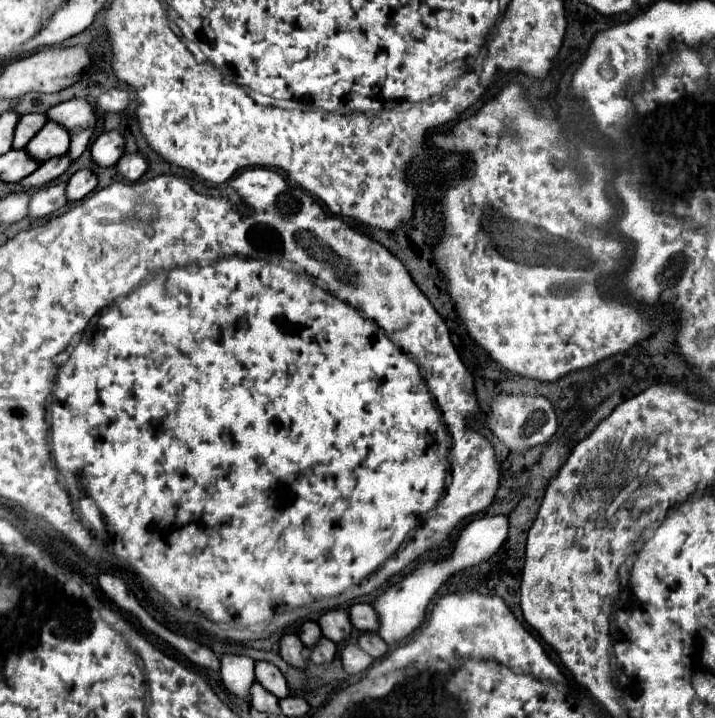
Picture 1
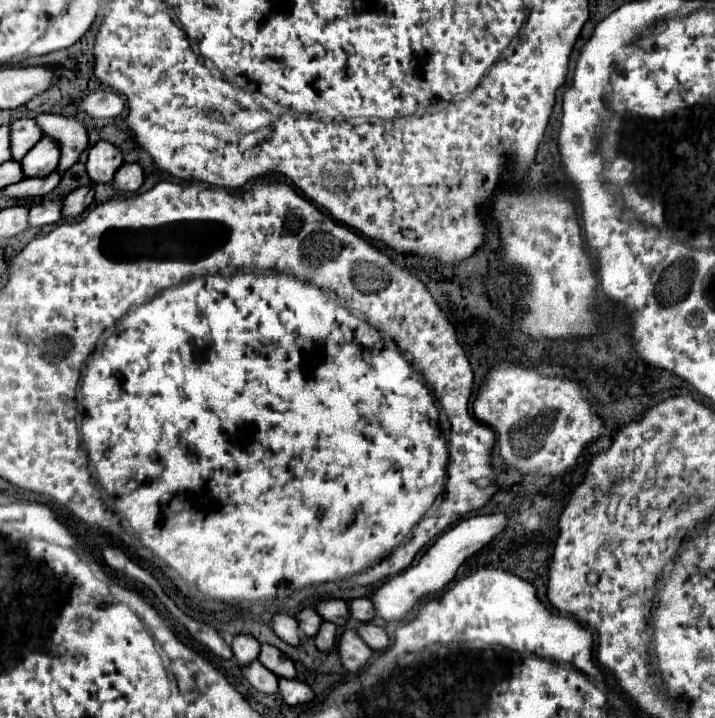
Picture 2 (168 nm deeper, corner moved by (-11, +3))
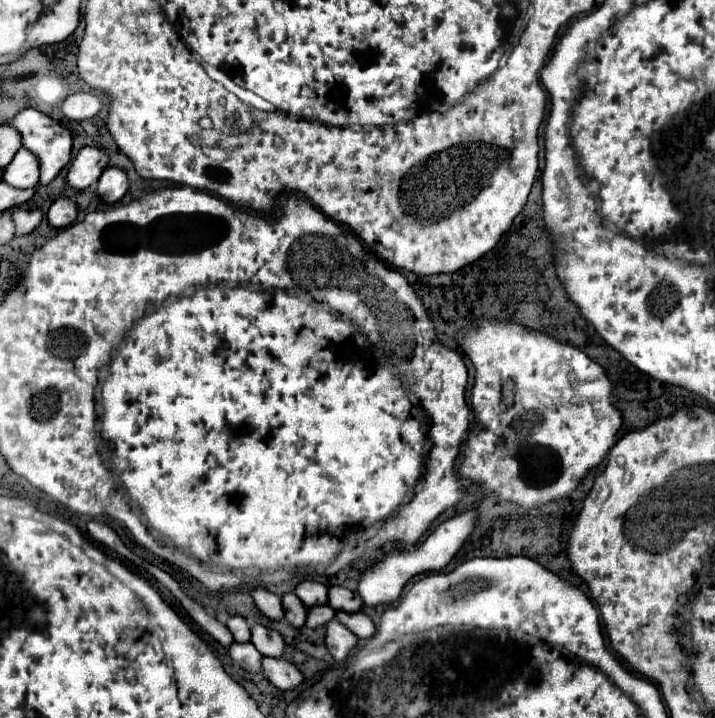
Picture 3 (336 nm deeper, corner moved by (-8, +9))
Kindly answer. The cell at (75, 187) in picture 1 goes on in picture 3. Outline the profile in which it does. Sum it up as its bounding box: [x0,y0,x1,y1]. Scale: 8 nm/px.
[48,198,78,228]

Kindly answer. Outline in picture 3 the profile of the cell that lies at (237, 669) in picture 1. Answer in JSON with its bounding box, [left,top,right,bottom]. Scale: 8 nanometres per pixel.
[226,616,250,642]

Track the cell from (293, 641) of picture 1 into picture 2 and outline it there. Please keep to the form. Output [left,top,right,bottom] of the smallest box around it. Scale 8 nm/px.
[273,614,303,646]

